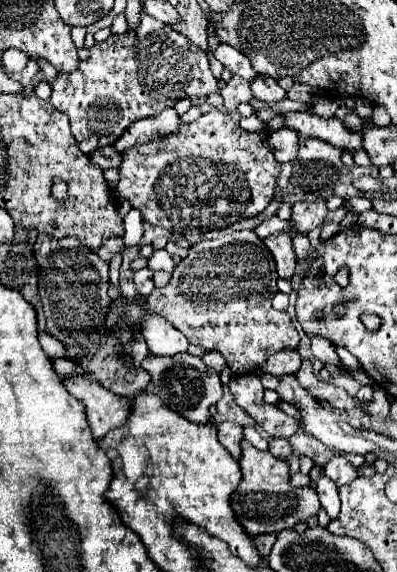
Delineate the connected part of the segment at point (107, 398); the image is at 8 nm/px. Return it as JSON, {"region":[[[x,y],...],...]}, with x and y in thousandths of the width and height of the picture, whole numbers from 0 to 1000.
{"region":[[[181,657],[161,664],[166,682],[217,706],[217,727],[242,769],[287,748],[312,745],[327,731],[327,696],[267,682],[252,668],[222,657]]]}

